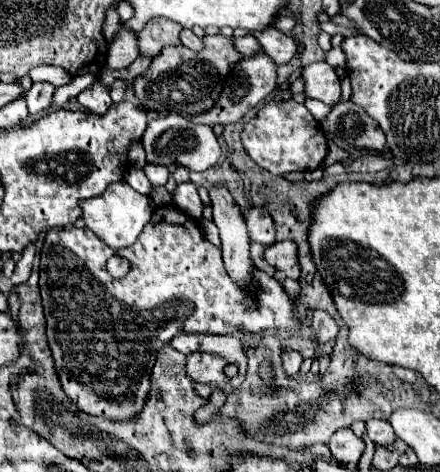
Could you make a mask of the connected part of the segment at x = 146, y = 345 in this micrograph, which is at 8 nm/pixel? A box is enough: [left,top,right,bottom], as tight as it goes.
[39,207,301,421]

